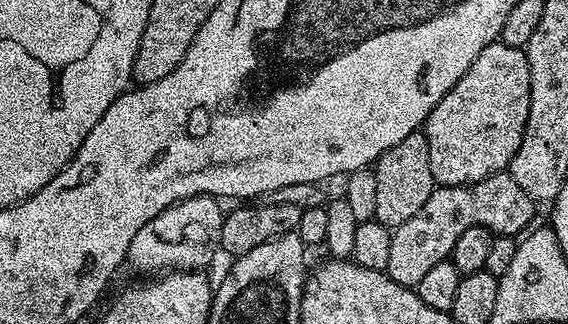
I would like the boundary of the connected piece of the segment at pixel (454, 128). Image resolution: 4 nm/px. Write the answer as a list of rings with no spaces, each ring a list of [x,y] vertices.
[[[500,40],[492,42],[479,56],[475,64],[463,72],[463,76],[435,104],[425,121],[423,132],[427,136],[427,148],[431,148],[431,172],[437,186],[469,186],[493,174],[502,173],[515,156],[525,135],[531,100],[531,68],[528,53],[522,48],[511,48]]]

